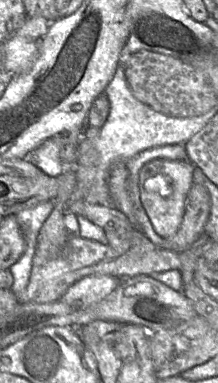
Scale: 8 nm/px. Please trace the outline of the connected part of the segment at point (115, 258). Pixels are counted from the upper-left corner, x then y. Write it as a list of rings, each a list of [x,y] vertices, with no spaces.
[[[54,209],[43,224],[38,236],[33,267],[25,291],[18,295],[20,303],[48,303],[58,300],[67,289],[89,275],[111,275],[126,278],[149,275],[172,269],[194,271],[202,260],[199,252],[175,252],[165,247],[156,247],[146,253],[118,253],[110,245],[71,234],[63,221],[64,212]]]

